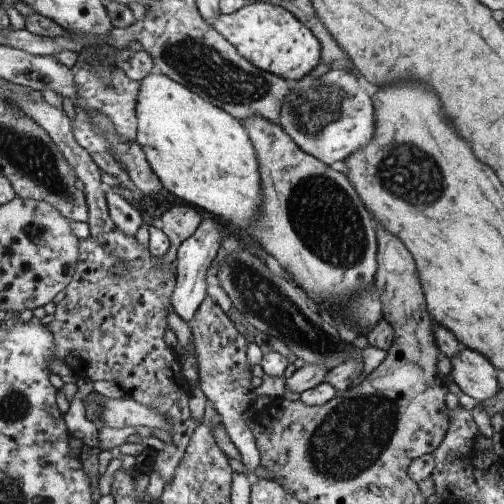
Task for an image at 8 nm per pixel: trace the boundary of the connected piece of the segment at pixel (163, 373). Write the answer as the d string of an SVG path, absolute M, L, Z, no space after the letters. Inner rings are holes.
M91 236L82 239L81 260L76 274L66 288L66 297L56 304L55 320L50 323L50 332L54 332L57 346L54 357L60 358L60 346L62 354L74 352L80 356L82 344L86 356L84 364L88 362L84 376L93 382L115 380L126 394L134 396L135 401L159 410L172 423L172 444L165 444L164 451L145 452L144 467L135 468L143 474L160 472L166 484L173 478L172 474L179 466L178 460L184 450L188 450L190 436L200 424L194 422L188 408L191 384L184 379L183 368L174 350L164 342L164 332L169 328L168 296L173 296L177 276L170 264L148 253L130 262L119 261L114 256L108 259L108 254ZM160 261L164 262L163 266L156 265Z

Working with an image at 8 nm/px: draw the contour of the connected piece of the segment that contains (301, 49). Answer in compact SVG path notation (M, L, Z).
M266 2L244 5L235 13L218 15L212 26L234 45L234 50L245 60L279 77L300 80L320 64L320 41L310 28L282 6Z

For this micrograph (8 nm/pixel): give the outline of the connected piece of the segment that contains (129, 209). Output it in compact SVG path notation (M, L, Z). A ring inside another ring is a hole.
M106 188L107 210L110 218L122 230L124 235L135 238L136 232L140 228L142 216L132 204L128 203L122 196L112 191L112 188Z

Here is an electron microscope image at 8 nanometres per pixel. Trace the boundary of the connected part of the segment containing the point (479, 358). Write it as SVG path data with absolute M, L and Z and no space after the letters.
M468 347L461 348L451 359L450 379L469 397L482 402L492 398L500 390L496 379L498 370L478 352Z

